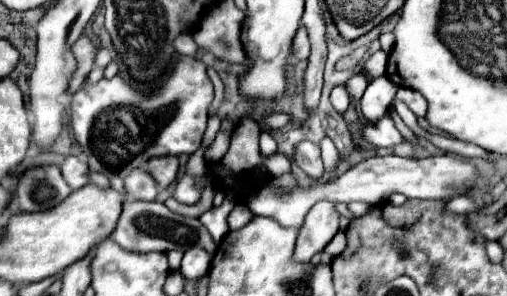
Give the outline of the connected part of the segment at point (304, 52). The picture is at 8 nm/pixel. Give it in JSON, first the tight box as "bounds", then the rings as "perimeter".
{"bounds":[292,26,310,64],"perimeter":[[[302,26],[294,38],[294,46],[292,46],[292,64],[296,64],[298,60],[306,60],[310,56],[310,40],[308,40],[308,32]]]}

